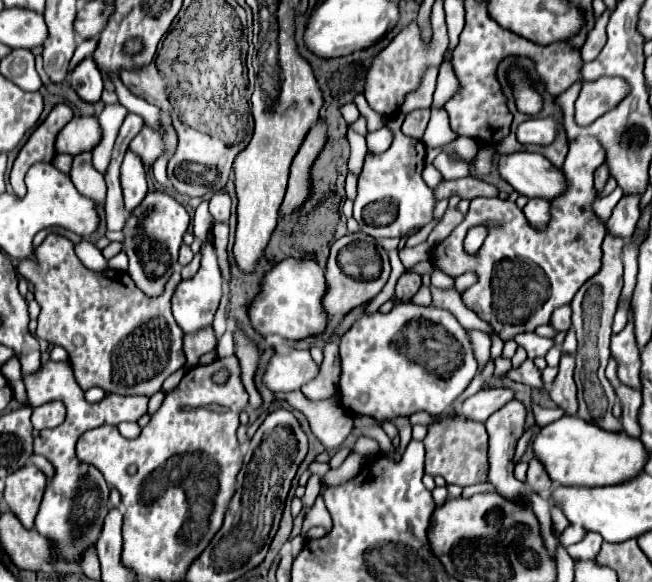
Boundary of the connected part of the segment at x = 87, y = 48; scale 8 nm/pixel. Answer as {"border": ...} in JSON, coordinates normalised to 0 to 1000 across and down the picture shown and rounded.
{"border":[[[127,69],[121,79],[118,79],[118,86],[115,86],[115,96],[112,96],[112,103],[109,103],[106,110],[106,127],[112,122],[112,117],[121,110],[121,103],[127,100],[127,96],[137,96],[137,93],[143,93],[143,86],[149,82],[149,69]]]}

